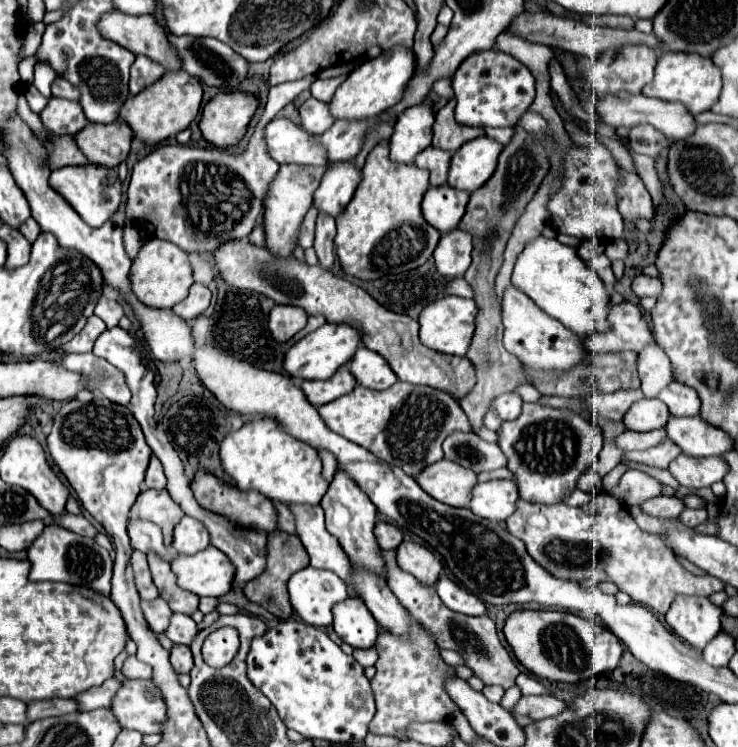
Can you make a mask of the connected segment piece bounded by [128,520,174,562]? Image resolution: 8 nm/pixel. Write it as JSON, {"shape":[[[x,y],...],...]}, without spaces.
{"shape":[[[130,520],[128,522],[128,536],[132,540],[134,550],[140,550],[140,552],[156,550],[168,562],[174,558],[174,552],[162,544],[160,528],[148,520]]]}

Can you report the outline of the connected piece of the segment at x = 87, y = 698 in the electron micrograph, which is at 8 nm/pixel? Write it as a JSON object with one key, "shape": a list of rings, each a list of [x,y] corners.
{"shape":[[[110,678],[100,686],[92,686],[86,692],[80,692],[74,698],[78,704],[78,710],[86,712],[86,710],[96,710],[96,708],[110,708],[112,696],[116,694],[118,688],[120,688],[120,682],[116,678]]]}

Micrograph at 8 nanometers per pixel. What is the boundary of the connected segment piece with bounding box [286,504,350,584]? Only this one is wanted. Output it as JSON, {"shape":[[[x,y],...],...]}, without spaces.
{"shape":[[[286,504],[296,518],[296,534],[310,554],[310,566],[336,572],[350,584],[350,560],[340,548],[338,540],[324,526],[322,506]]]}

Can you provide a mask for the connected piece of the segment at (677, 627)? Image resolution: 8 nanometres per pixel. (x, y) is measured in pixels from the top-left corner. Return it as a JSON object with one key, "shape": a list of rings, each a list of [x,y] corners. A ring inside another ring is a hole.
{"shape":[[[676,596],[666,612],[666,624],[692,648],[702,650],[720,632],[722,614],[706,596]]]}

